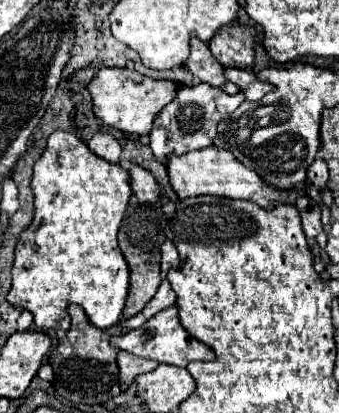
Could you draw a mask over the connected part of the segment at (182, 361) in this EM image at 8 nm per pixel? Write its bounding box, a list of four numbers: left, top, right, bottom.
[112,307,216,367]

